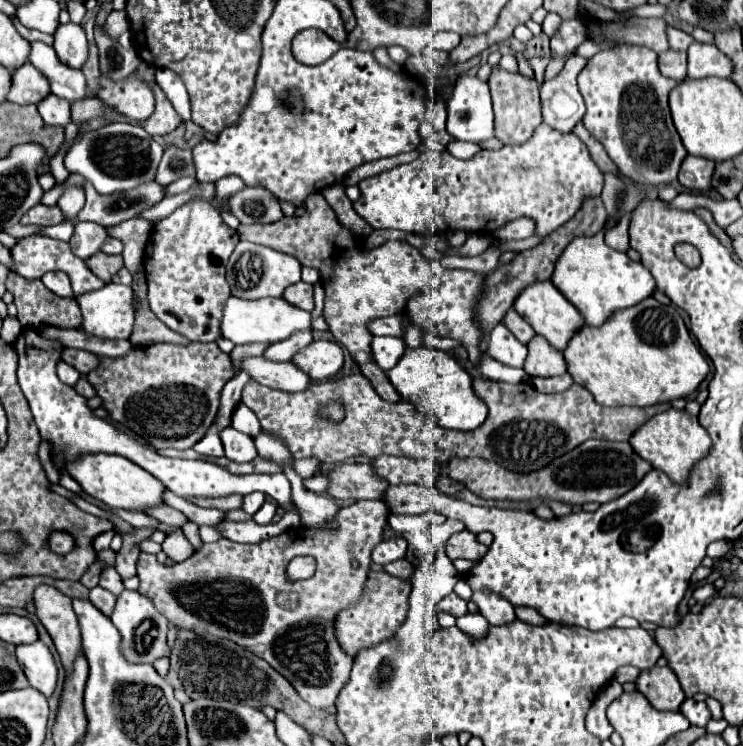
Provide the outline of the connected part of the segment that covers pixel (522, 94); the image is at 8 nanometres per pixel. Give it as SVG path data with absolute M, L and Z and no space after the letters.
M504 69L492 71L488 85L490 85L490 93L492 93L492 103L494 103L494 115L496 115L496 121L494 121L496 137L500 141L504 141L506 145L518 145L518 143L528 141L532 137L534 129L542 123L540 95L538 95L540 85L536 81L530 81L516 73L508 73Z

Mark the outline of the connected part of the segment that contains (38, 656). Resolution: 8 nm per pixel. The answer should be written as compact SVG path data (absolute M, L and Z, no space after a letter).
M42 641L30 645L18 645L16 657L18 663L24 667L30 685L38 689L42 695L50 697L58 683L58 667L50 649Z

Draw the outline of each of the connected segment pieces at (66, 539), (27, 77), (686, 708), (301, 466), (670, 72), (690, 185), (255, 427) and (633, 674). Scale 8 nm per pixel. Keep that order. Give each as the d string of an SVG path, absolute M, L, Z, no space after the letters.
M50 531L48 539L46 539L46 545L56 555L66 555L76 547L76 541L68 531Z
M24 63L20 69L16 69L16 73L12 73L12 89L8 93L10 103L40 103L50 93L52 91L44 73L32 67L32 63Z
M686 699L686 701L682 703L680 711L682 711L682 715L688 717L688 721L690 721L692 725L696 725L696 727L706 727L706 723L712 719L710 709L706 707L706 703L698 703L698 701L694 701L694 699Z
M308 459L308 461L294 461L296 471L300 471L300 477L308 479L316 473L320 473L320 463L316 463L316 459Z
M666 51L664 55L658 55L658 65L660 65L660 71L674 79L676 83L682 83L682 79L686 79L686 55L680 55L680 53L672 53L672 51Z
M688 155L680 167L678 181L692 193L706 193L712 189L712 175L716 165L710 159L696 159Z
M240 401L232 413L232 427L248 433L252 437L252 435L256 435L256 431L260 431L260 421L256 419L256 413Z
M626 665L626 667L620 667L616 671L616 681L618 683L634 683L640 675L640 669L638 667L632 667L632 665Z

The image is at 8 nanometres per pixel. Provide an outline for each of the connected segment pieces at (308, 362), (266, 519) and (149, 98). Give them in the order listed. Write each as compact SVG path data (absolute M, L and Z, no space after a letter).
M312 341L304 351L300 351L300 355L296 355L296 365L312 375L314 381L326 381L342 371L344 351L336 341Z
M264 503L264 507L254 515L254 521L256 523L260 523L260 525L270 525L272 523L272 519L276 514L276 505L274 503Z
M132 75L120 83L110 81L108 77L100 77L98 95L104 103L136 121L148 119L154 111L154 95L150 87Z

